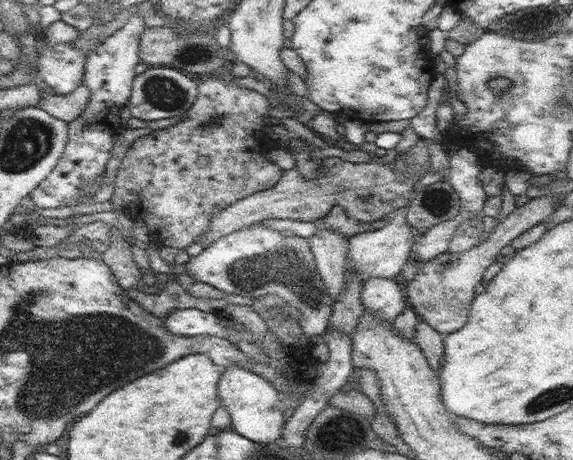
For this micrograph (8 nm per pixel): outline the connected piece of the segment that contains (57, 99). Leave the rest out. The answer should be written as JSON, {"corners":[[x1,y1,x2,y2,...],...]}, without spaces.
{"corners":[[81,84,75,91,68,94,52,95,43,89,40,90,40,94,42,97,36,106,67,123,81,115,91,97,91,91,85,84]]}

